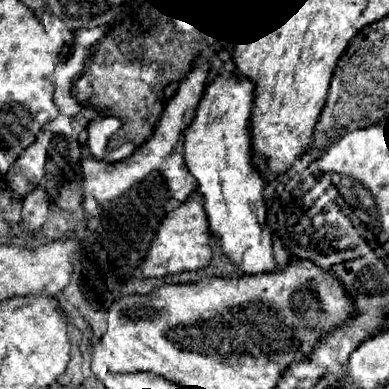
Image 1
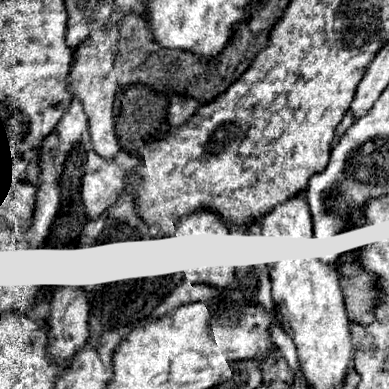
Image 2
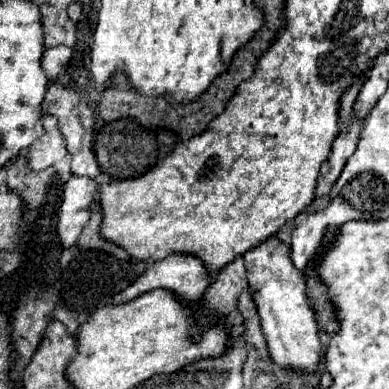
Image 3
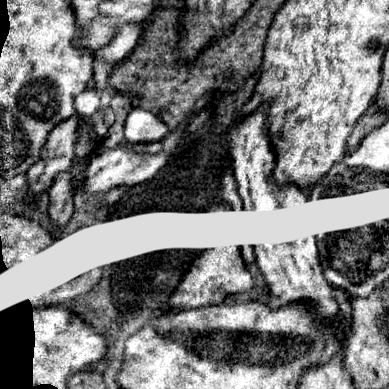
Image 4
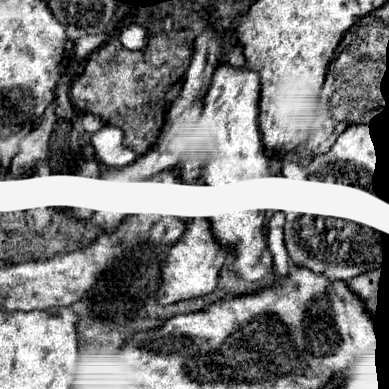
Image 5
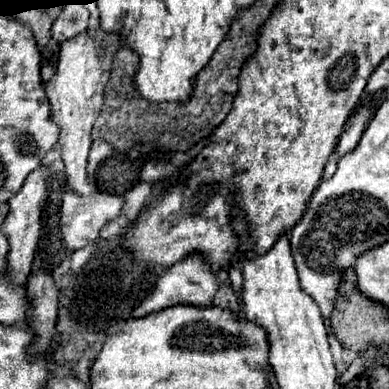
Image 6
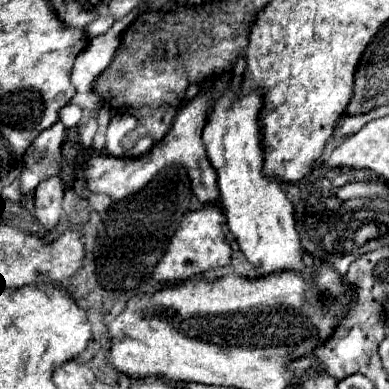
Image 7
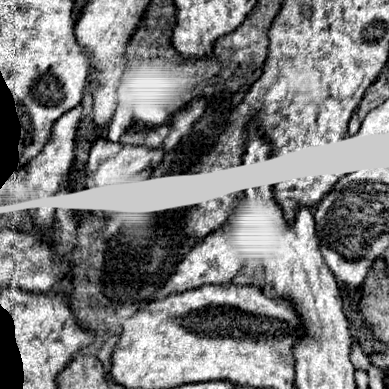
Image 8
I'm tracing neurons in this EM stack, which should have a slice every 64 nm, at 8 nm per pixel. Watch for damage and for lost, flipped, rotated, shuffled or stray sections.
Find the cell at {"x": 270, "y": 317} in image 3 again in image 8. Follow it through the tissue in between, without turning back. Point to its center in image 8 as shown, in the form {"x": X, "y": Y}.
{"x": 294, "y": 268}

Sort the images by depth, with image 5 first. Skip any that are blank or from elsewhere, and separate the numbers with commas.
5, 1, 7, 4, 8, 6, 2, 3

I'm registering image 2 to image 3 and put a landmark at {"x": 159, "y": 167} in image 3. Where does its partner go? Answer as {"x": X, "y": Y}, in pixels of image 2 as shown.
{"x": 174, "y": 130}

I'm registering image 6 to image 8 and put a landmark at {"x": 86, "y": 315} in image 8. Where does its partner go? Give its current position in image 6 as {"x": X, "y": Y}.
{"x": 66, "y": 339}

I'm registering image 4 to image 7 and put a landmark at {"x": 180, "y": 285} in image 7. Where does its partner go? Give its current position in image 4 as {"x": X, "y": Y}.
{"x": 202, "y": 307}

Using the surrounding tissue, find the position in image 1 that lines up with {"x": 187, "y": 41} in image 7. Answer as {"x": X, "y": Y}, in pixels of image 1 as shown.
{"x": 171, "y": 45}

